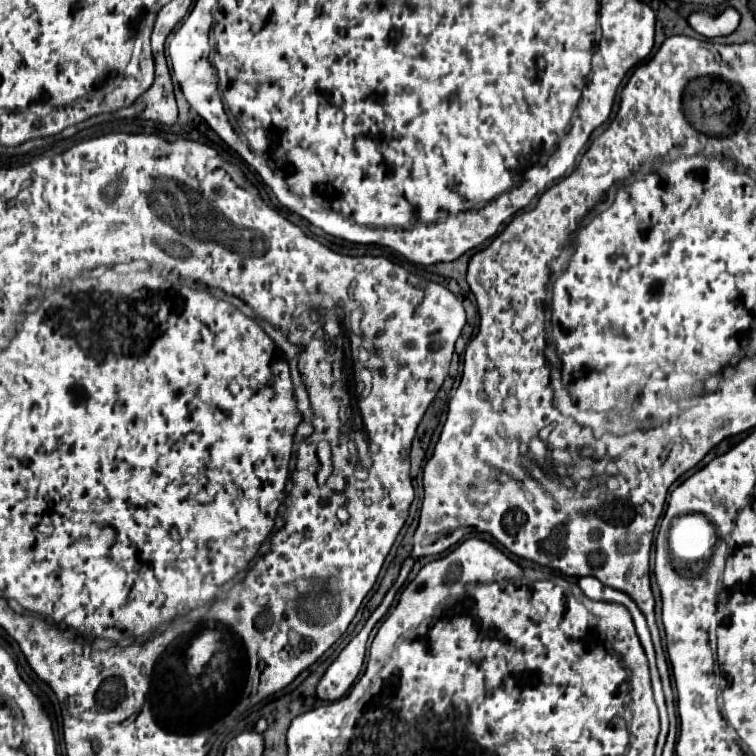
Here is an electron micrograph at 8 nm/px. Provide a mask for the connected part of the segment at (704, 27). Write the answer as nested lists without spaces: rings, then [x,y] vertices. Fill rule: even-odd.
[[[728,6],[726,10],[722,10],[716,16],[712,16],[708,12],[692,12],[688,22],[698,34],[702,34],[706,38],[716,38],[716,36],[732,34],[740,24],[740,14]]]

